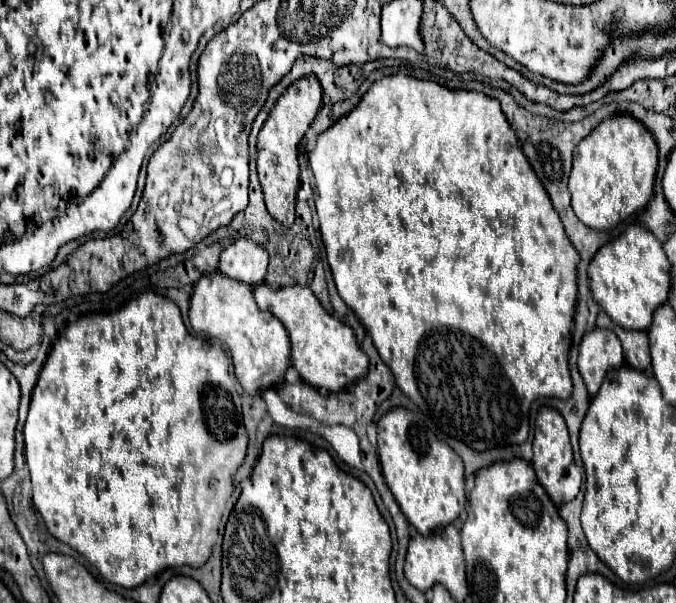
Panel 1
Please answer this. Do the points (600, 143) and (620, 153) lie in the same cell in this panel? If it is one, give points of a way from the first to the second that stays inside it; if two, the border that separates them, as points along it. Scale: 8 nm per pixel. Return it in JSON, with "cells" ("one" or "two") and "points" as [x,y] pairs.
{"cells":"one","points":[[610,146]]}

